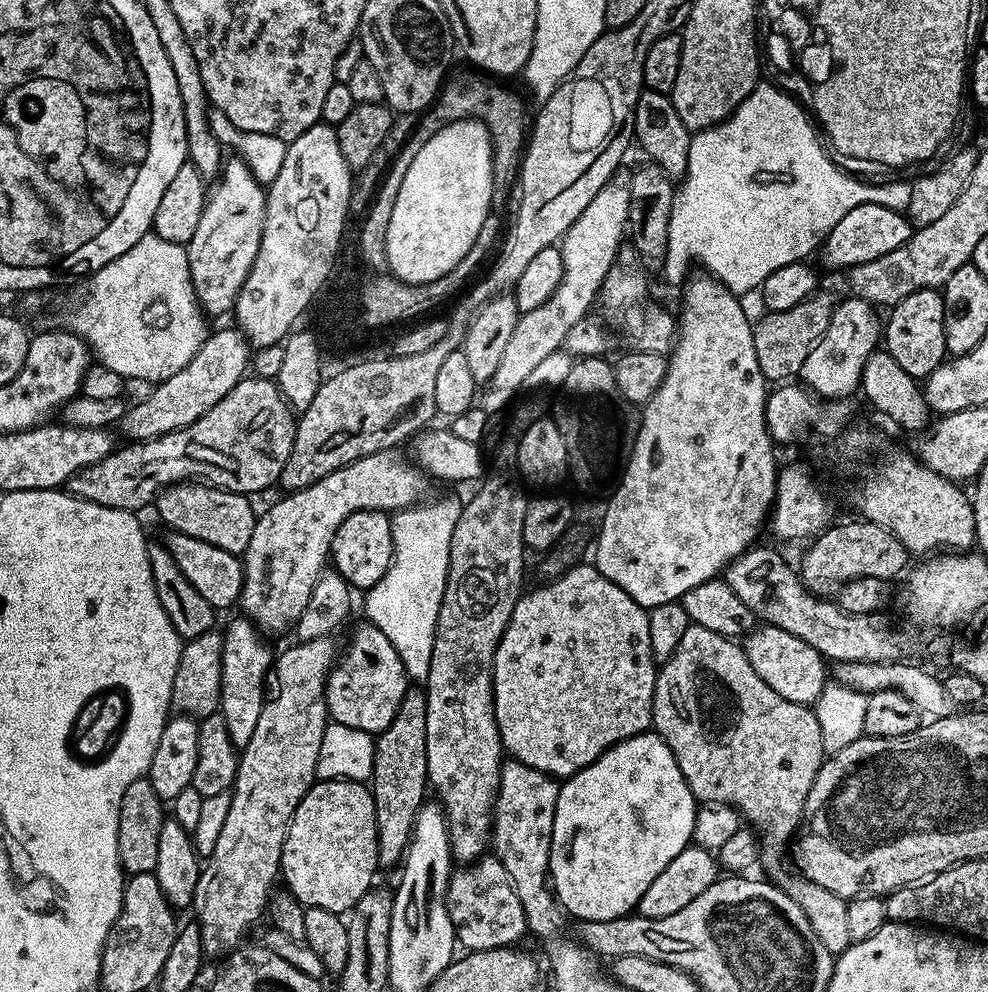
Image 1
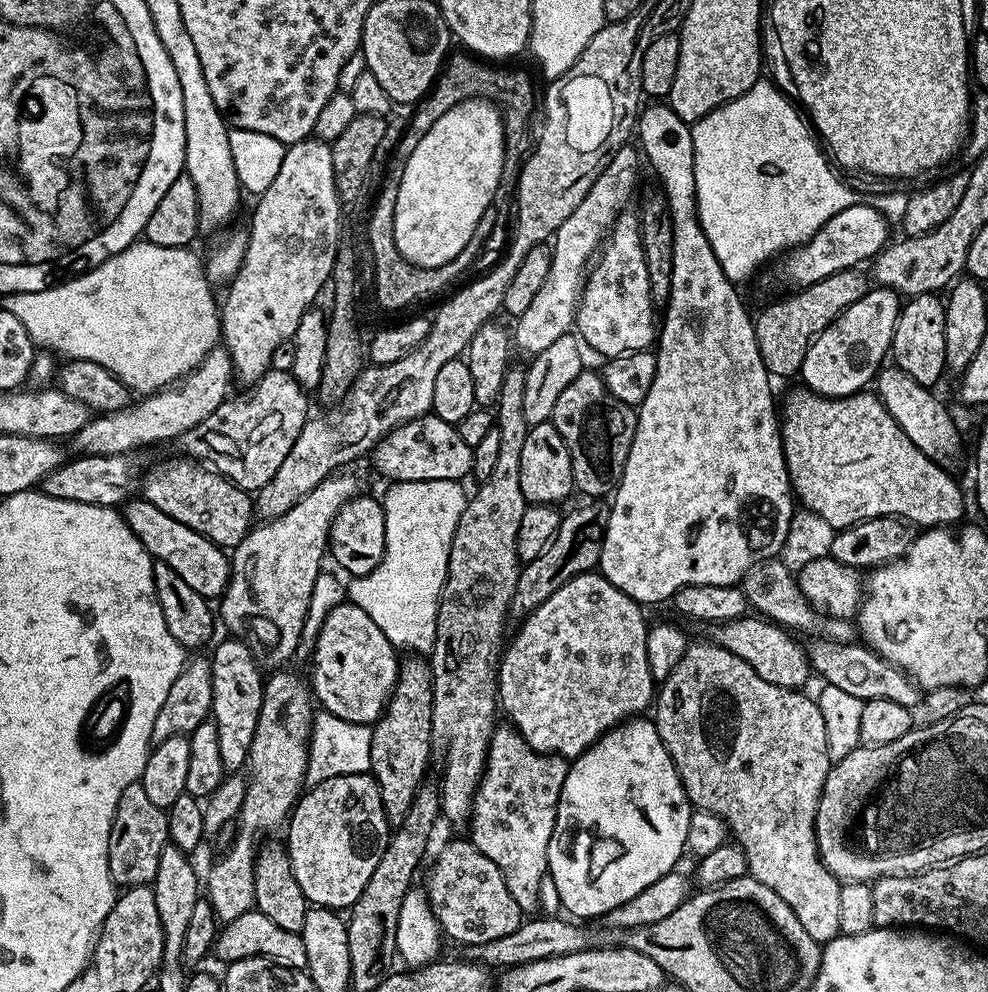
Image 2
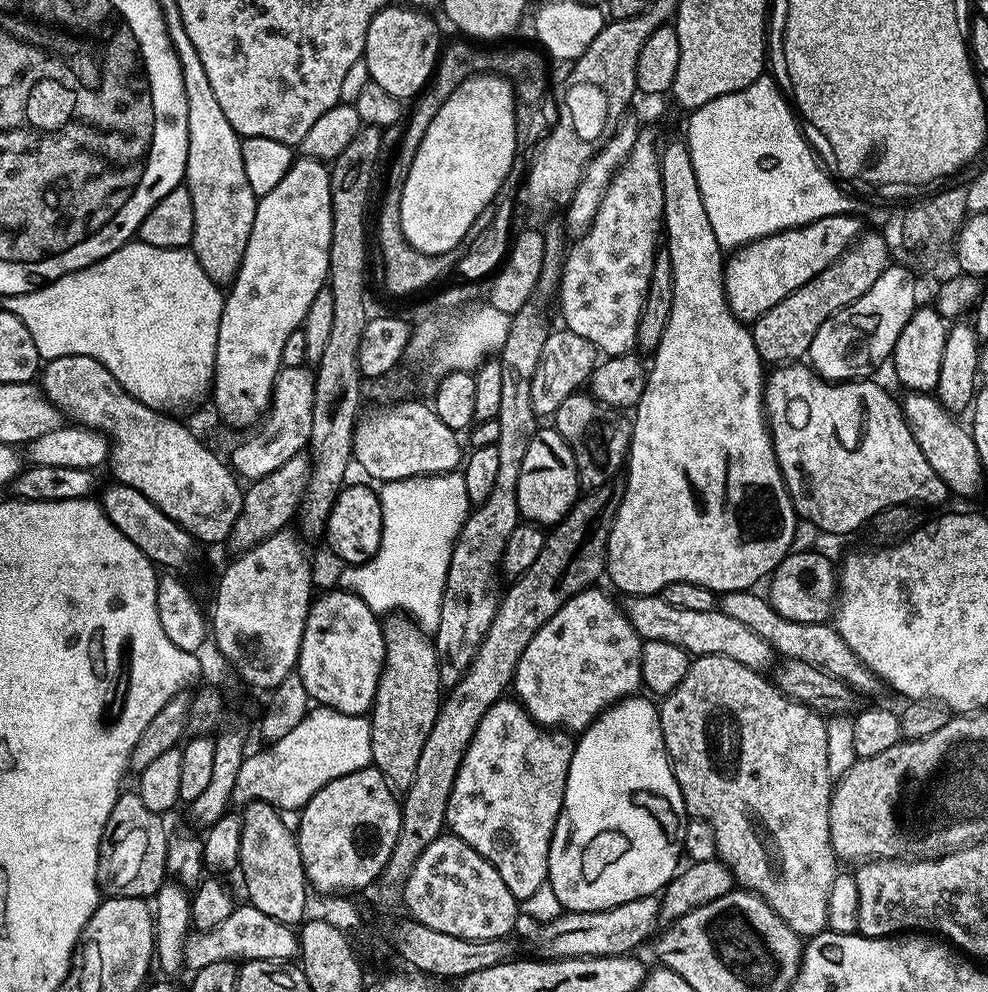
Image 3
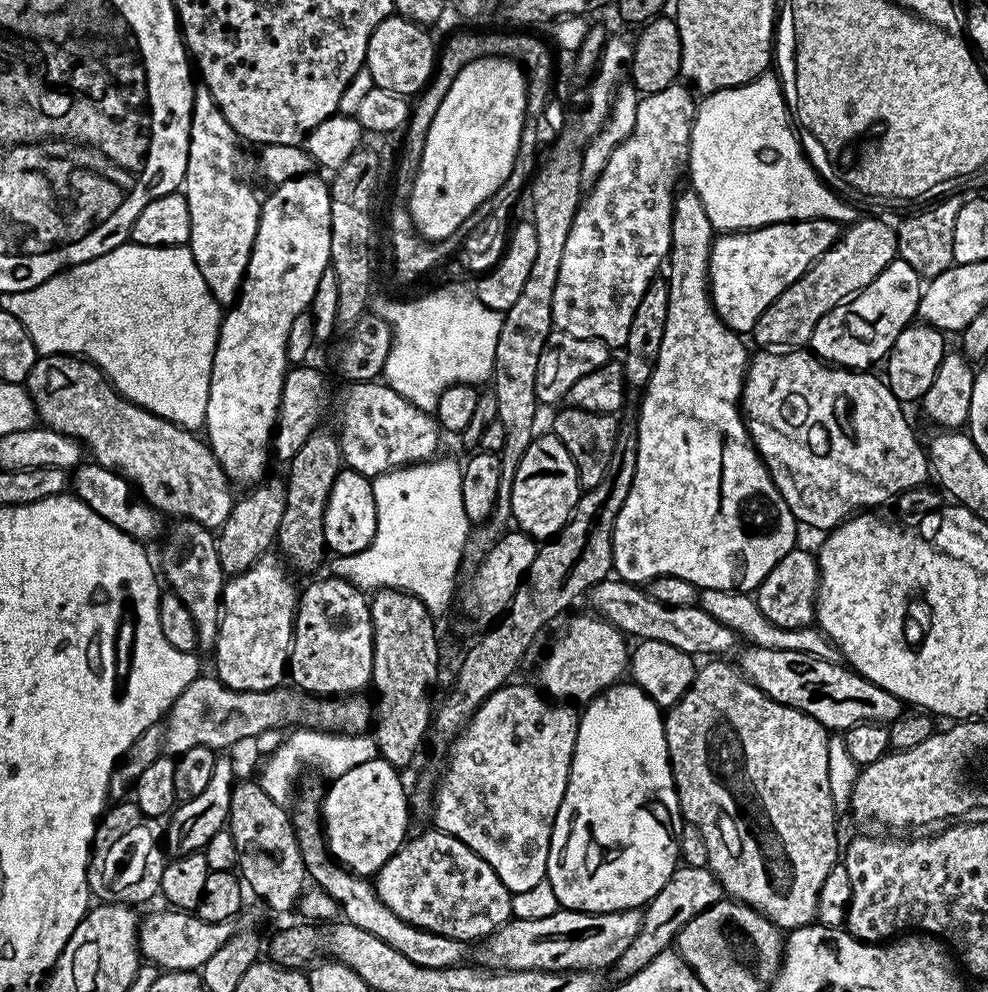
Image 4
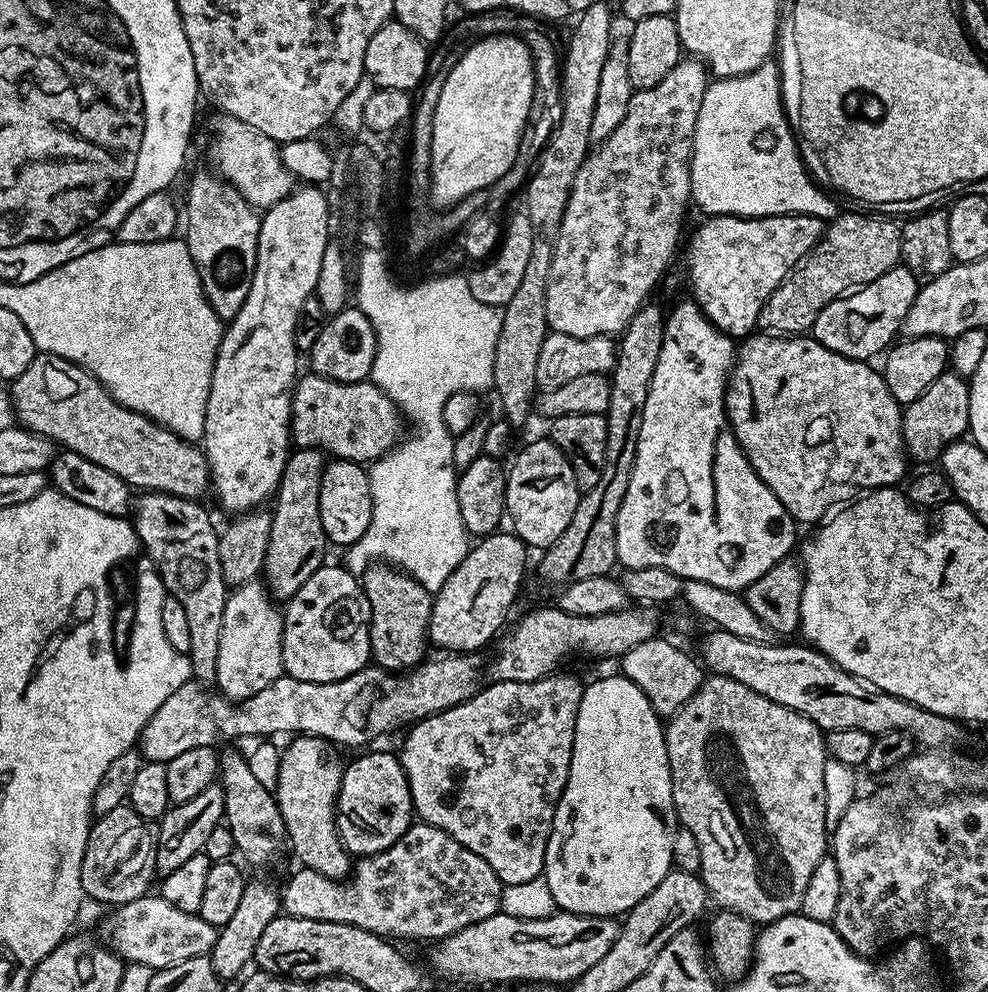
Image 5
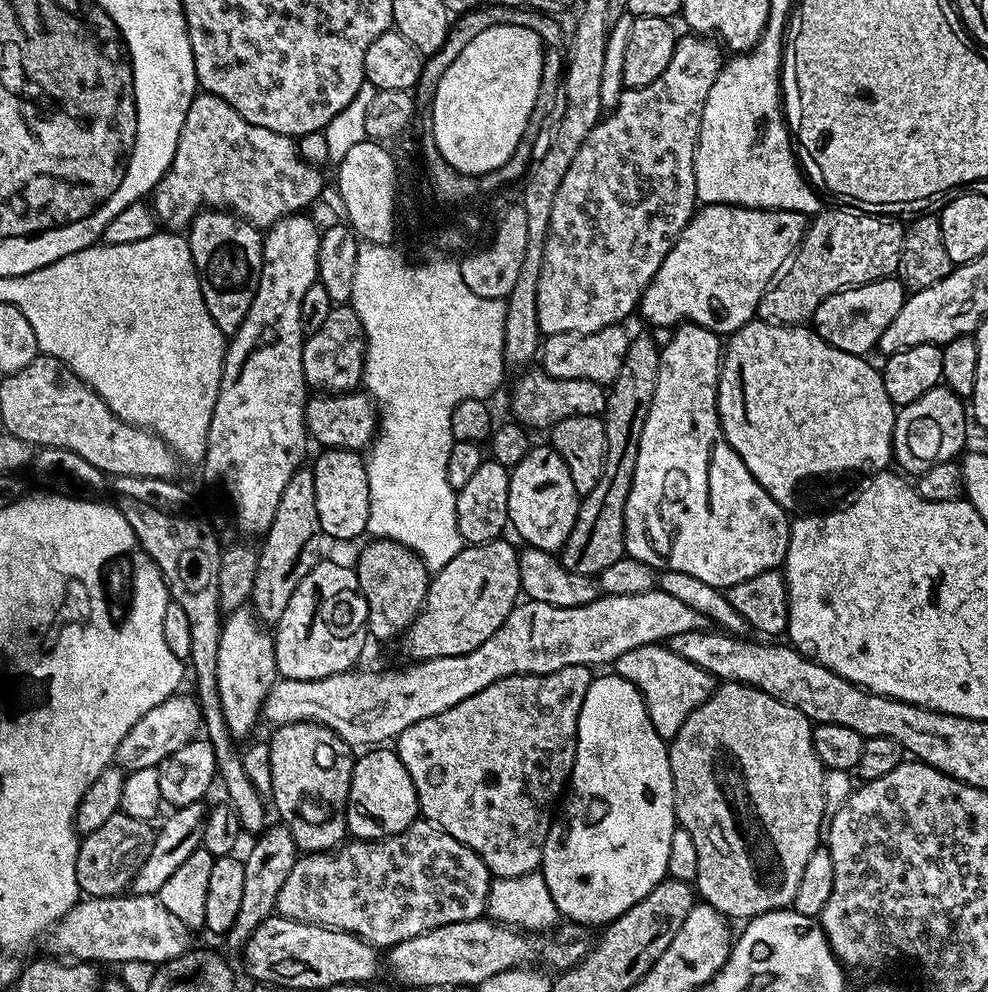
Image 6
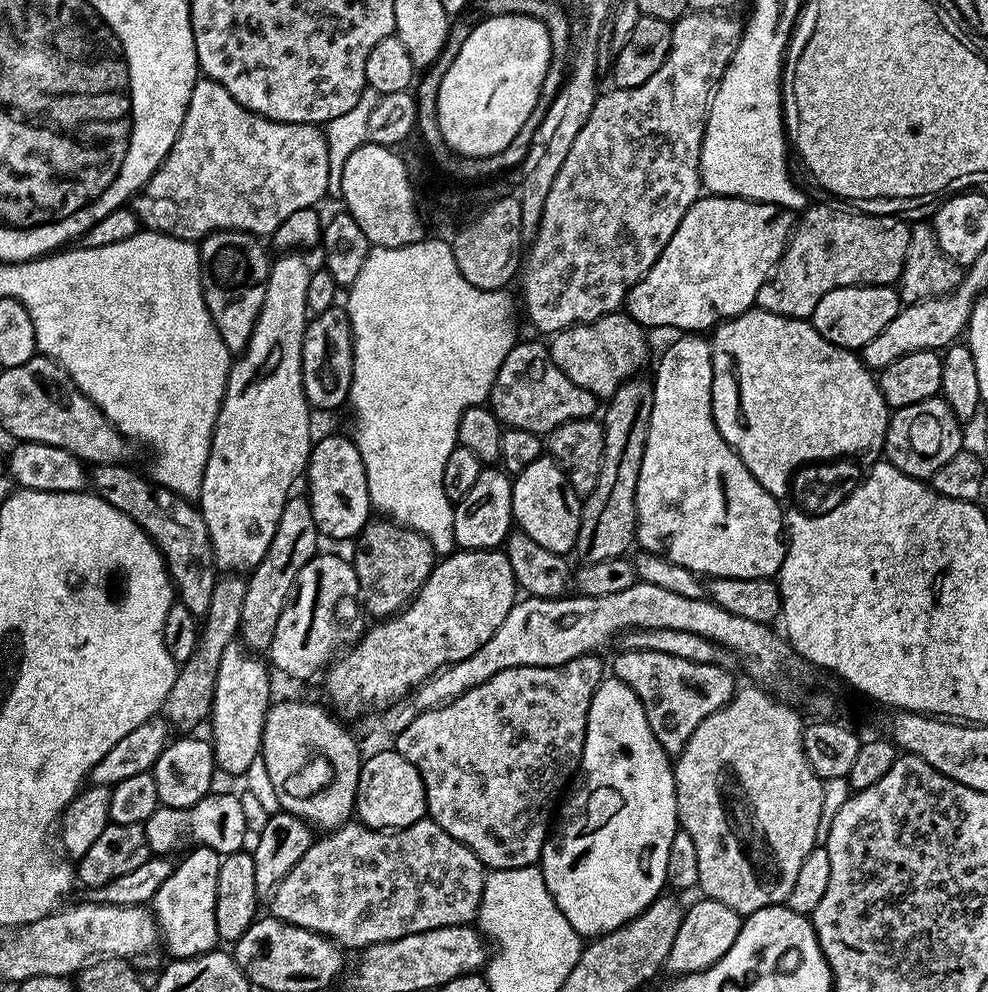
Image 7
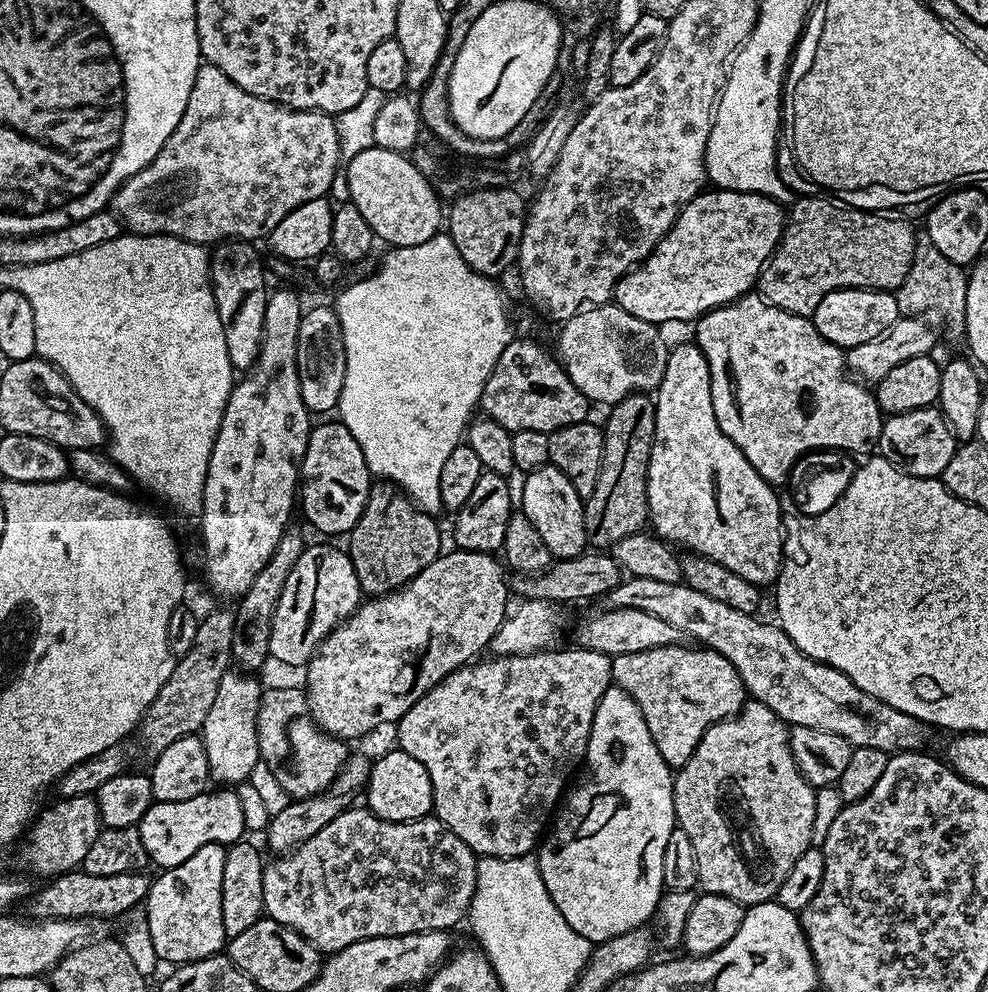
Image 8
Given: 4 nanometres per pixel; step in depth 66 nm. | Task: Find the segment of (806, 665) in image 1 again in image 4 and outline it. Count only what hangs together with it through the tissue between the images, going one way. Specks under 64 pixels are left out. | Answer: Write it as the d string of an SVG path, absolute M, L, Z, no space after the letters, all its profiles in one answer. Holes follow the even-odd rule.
M609 578L598 582L586 593L586 601L593 613L604 617L615 628L627 634L636 636L637 641L653 640L666 642L666 646L674 646L674 650L682 650L687 656L700 658L705 652L705 657L720 658L738 644L738 638L730 626L722 626L718 618L706 614L696 604L690 606L666 606L649 596L643 587L627 584L619 578Z

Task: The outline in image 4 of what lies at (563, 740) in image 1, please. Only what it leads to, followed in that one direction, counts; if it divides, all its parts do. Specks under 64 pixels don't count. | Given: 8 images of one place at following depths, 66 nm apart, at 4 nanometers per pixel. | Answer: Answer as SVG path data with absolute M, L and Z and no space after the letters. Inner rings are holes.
M602 616L567 617L568 625L548 648L540 664L539 687L556 702L587 702L625 679L630 668L630 644L625 633Z

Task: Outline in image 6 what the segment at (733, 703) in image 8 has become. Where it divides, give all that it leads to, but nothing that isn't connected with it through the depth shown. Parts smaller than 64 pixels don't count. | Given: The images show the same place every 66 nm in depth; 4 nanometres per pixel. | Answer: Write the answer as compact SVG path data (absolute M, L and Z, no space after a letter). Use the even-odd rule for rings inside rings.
M629 654L618 658L614 665L615 675L626 678L626 682L633 684L640 696L644 699L644 705L648 708L650 722L654 730L666 742L670 742L682 730L682 722L702 702L706 702L712 696L714 678L706 670L694 666L694 662L686 662L686 658L663 654L664 656L644 656L648 654Z

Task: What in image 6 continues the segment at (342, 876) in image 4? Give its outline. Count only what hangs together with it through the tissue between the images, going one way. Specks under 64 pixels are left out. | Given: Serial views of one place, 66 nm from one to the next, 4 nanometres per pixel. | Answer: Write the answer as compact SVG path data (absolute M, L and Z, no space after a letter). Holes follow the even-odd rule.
M303 720L302 722L294 722L293 724L282 724L273 732L276 733L267 741L270 758L270 782L272 783L272 794L270 797L271 807L274 809L274 812L274 807L276 807L277 814L281 816L277 817L282 821L284 827L290 830L290 834L296 842L296 847L301 853L330 852L341 847L341 845L345 843L346 837L349 835L348 823L346 822L346 810L348 809L350 778L352 777L352 765L354 763L353 745L346 743L338 734L334 734L334 730L330 730L321 724L316 724L313 720Z

